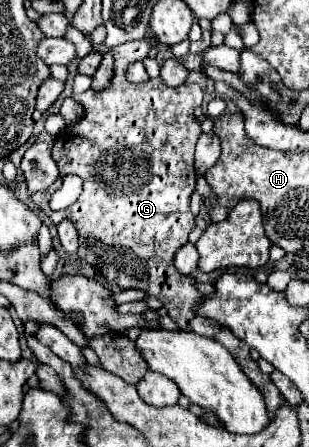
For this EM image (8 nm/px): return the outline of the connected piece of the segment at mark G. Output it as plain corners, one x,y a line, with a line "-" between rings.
149,39
143,41
129,41
123,45
113,47
111,51
115,55
115,77
107,91
85,91
81,95
73,95
77,103
83,105
85,117
77,125
65,127
53,147
53,161
59,167
59,177
65,175
79,175
83,179
83,193
71,207
63,211
53,211
49,207
49,197
61,187
63,179
57,179
47,191
33,193
33,203
45,211
45,215
59,223
63,219
71,219
79,229
79,259
99,269
109,283
117,283
121,289
145,289
149,295
157,297
163,307
169,311
169,317
185,331
193,331
197,335
209,337
219,341
227,347
227,351
235,357
237,365
243,369
243,373
257,385
257,389
263,393
267,411
271,417
275,417
275,409
283,403
283,395
279,389
271,383
271,375
263,375
257,361
249,357
249,347
243,341
239,341
227,327
219,325
217,321
197,315
195,307
203,303
203,295
195,287
195,279
181,275
173,265
173,255
179,247
183,247
189,241
189,233
195,227
195,217
189,209
189,197
195,191
195,167
193,167
193,151
197,145
197,139
201,135
201,127
193,117
193,109
201,105
203,91
197,83
187,83
181,87
167,87
161,79
149,79
145,83
129,83
125,77
127,65
133,61
143,61
149,53

